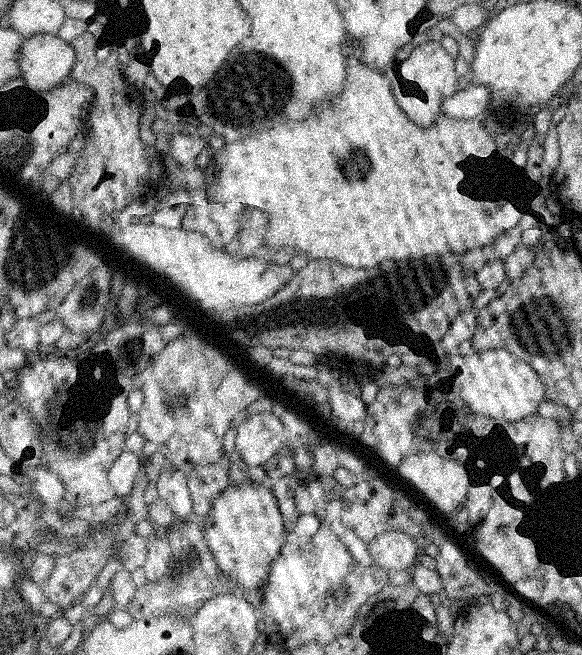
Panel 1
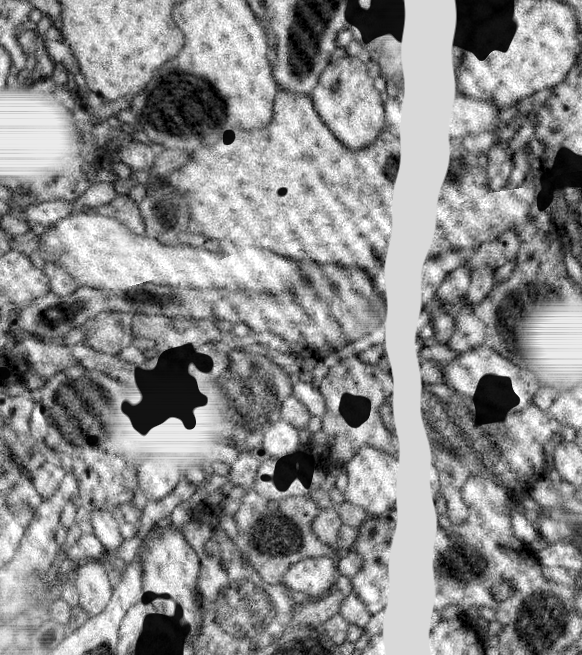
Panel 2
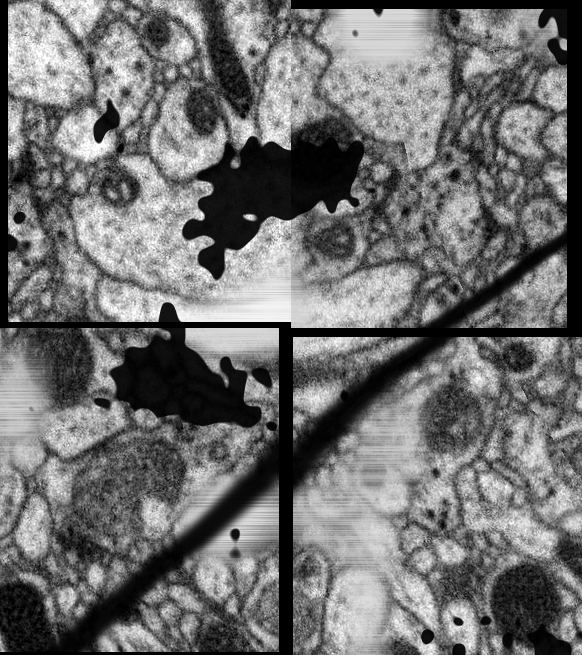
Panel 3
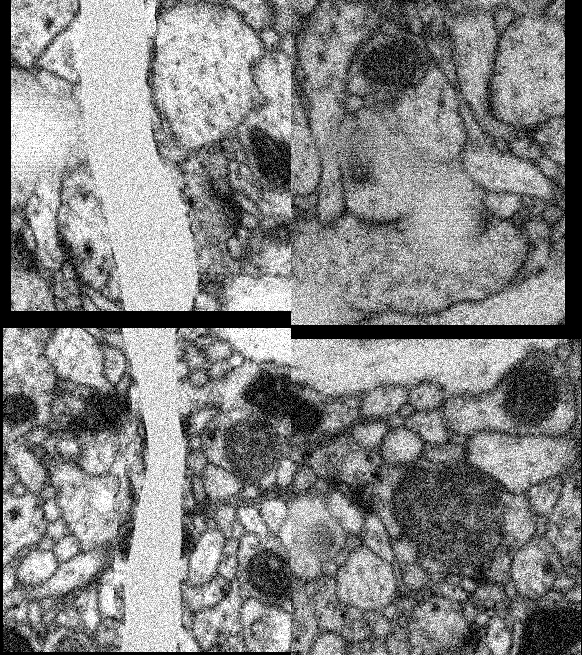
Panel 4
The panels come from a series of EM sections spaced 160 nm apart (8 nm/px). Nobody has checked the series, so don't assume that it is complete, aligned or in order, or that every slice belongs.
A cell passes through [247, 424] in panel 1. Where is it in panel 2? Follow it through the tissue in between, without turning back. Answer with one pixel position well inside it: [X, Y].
[156, 479]

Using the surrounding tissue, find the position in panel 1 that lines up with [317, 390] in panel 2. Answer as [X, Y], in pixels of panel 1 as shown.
[367, 406]

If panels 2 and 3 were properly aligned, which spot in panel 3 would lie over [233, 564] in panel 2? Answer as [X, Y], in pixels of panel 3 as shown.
[301, 566]

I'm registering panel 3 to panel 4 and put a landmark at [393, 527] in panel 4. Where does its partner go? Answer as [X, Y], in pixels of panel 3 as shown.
[176, 501]

